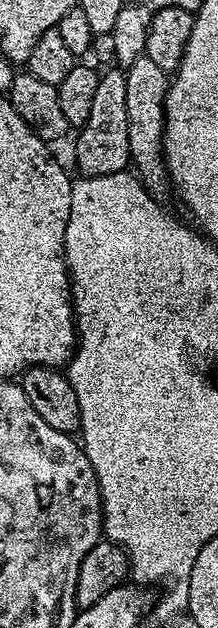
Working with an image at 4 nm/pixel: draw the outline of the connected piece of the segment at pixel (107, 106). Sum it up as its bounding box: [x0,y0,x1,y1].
[74,69,131,176]

